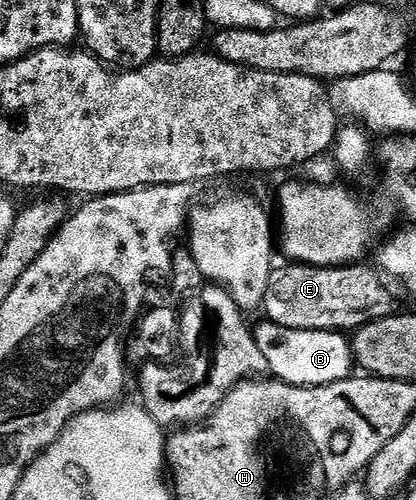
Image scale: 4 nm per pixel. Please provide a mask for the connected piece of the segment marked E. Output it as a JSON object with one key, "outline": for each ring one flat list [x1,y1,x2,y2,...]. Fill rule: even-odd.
{"outline":[[367,263,286,264,280,269,279,266,272,268,262,308,266,320,280,324,281,327,301,328,305,331,354,331,368,321,380,321,396,312,395,301,390,291,383,286,384,278,380,270,375,267,370,269]]}

